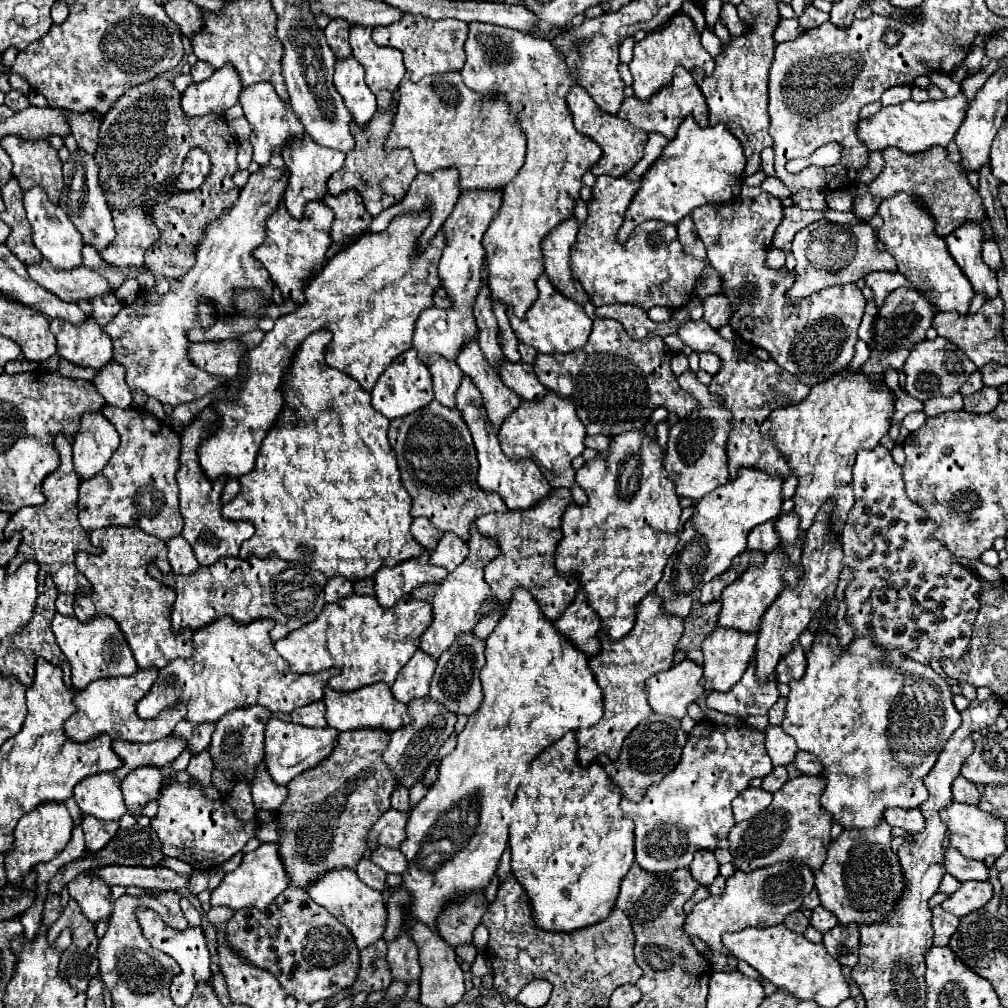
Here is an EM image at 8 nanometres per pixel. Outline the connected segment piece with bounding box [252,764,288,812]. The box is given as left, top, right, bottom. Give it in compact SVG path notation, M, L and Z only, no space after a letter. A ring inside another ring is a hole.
M260 764L260 772L256 772L256 780L252 782L252 800L258 810L272 810L276 812L284 798L288 796L288 790L284 786L278 786L268 778L268 772L264 764Z

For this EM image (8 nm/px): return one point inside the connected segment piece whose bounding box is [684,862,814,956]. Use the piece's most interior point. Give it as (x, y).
(748, 899)

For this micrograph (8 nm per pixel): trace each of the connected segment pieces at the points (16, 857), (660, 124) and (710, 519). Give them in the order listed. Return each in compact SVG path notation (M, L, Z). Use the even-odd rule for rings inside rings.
M40 804L26 816L22 816L14 828L14 850L6 856L6 878L10 886L20 886L24 876L42 862L56 858L68 844L74 822L64 804Z
M676 68L676 76L672 80L672 84L668 88L662 88L658 92L658 96L654 96L652 100L636 100L626 98L618 110L618 116L622 120L628 120L630 124L634 124L636 128L644 130L644 132L660 132L664 134L668 140L672 140L672 136L676 134L676 128L682 124L682 120L692 114L698 126L708 126L708 108L706 108L706 100L700 92L700 88L696 86L692 74L684 68Z
M740 472L732 484L716 488L716 492L708 494L696 504L698 512L684 524L678 548L668 558L664 576L654 588L656 596L662 598L662 608L666 614L686 618L692 610L692 604L700 596L700 588L714 576L726 572L732 560L746 550L748 532L754 526L778 516L782 506L782 482L784 480L772 480L770 476L764 476L764 472Z

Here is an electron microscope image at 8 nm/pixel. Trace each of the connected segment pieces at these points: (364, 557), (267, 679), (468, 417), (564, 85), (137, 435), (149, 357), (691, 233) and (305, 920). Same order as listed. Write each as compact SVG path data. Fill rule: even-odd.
M326 330L316 332L316 366L290 368L284 384L284 412L266 434L252 472L240 476L238 496L222 508L228 520L248 520L256 532L240 548L240 558L266 558L274 552L288 562L302 558L326 578L344 576L350 582L374 576L386 560L392 568L404 560L418 558L424 548L410 534L412 500L400 482L396 454L388 442L388 418L370 406L366 392L348 374L326 366L324 350L330 342Z
M228 616L212 624L212 628L202 628L192 636L194 658L172 660L166 668L158 670L158 678L150 692L138 702L136 712L142 720L152 720L160 710L180 706L186 702L190 724L218 722L224 714L236 708L264 706L272 714L290 714L292 710L306 706L324 696L324 688L332 678L330 672L316 672L312 676L296 676L290 672L288 662L274 650L268 636L274 622L268 618L254 620L252 624L232 624Z
M466 376L462 380L462 384L460 384L460 394L458 394L456 404L458 404L460 412L462 412L464 422L468 424L468 428L472 432L474 446L476 446L476 452L478 452L478 462L480 462L478 486L484 492L500 494L500 498L508 506L508 510L528 510L534 504L538 504L540 500L544 500L552 490L548 480L544 478L540 468L536 468L536 464L532 464L532 460L520 460L520 464L516 464L516 462L512 462L512 460L508 460L504 456L504 452L500 450L498 438L496 438L496 434L492 432L492 428L488 424L484 406L482 406L482 400L480 400L480 392L474 388L474 384Z
M472 22L468 40L466 40L466 62L462 68L462 78L468 88L474 92L492 98L502 96L508 102L508 108L516 114L516 124L522 128L528 144L526 162L520 168L516 180L508 184L502 192L502 206L498 214L494 216L488 232L484 234L482 246L484 246L484 264L486 264L486 284L490 288L490 300L496 304L504 304L506 308L512 308L518 318L524 318L528 308L538 298L536 278L544 274L544 254L542 254L542 240L562 222L572 218L574 206L580 198L580 188L584 186L582 176L592 170L592 166L600 160L602 152L600 146L586 136L580 136L576 132L572 114L566 108L566 94L572 88L572 76L568 76L568 70L564 68L564 58L560 52L552 50L552 44L548 40L534 38L526 32L518 32L512 28L496 26L496 24L482 24Z
M106 404L100 414L108 418L120 434L120 446L112 454L110 462L104 466L100 474L80 484L78 498L78 518L80 524L92 532L106 526L136 526L150 536L156 536L168 542L182 532L182 516L178 504L178 488L176 488L176 472L180 470L180 436L170 424L162 424L148 416L146 412L136 412L136 408L118 408Z
M272 156L272 164L250 174L234 208L206 228L204 240L196 250L196 266L180 280L162 278L162 282L156 282L150 292L140 292L140 296L132 304L124 304L116 318L104 328L112 338L112 360L124 366L130 392L140 390L146 398L178 406L228 384L228 378L214 376L190 360L188 348L192 342L188 340L188 330L202 326L198 318L202 302L212 306L218 314L234 308L236 290L256 290L262 298L272 300L274 282L260 260L256 260L254 250L266 238L266 220L276 212L286 180L288 172L282 156Z
M686 216L684 220L680 220L680 224L676 228L678 228L678 236L680 236L680 244L682 244L684 252L690 256L696 256L700 260L706 260L706 250L704 250L702 240L696 234L692 218Z
M286 888L266 910L242 908L220 928L226 946L252 966L272 972L298 1002L318 1002L348 988L358 972L358 948L346 928L300 888Z

